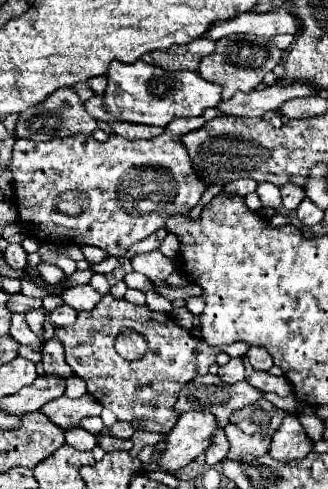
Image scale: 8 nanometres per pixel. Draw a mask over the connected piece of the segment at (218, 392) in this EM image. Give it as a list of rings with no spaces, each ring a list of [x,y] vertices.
[[[199,376],[187,386],[183,386],[179,400],[175,404],[175,414],[183,414],[189,410],[207,410],[217,416],[221,428],[229,424],[229,416],[243,406],[251,406],[265,398],[265,392],[253,388],[249,382],[227,384],[221,382],[219,376]]]

